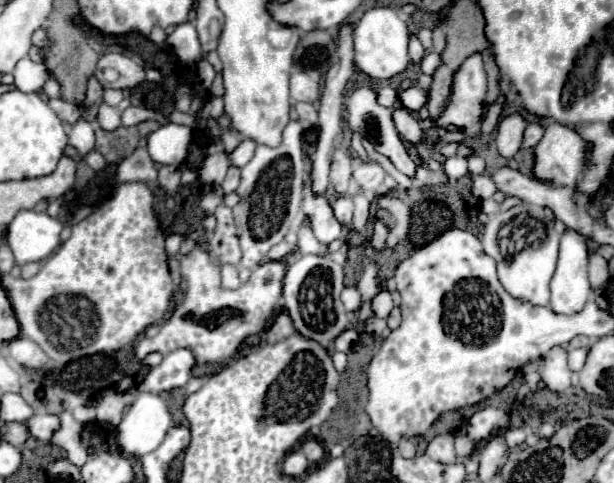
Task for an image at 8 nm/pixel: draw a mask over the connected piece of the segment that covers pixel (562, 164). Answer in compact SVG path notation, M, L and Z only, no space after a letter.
M545 118L543 124L545 124L545 136L535 146L535 170L533 172L539 180L551 182L555 186L571 186L579 180L579 176L583 176L587 154L591 152L593 144L587 142L575 128L561 124L553 118Z

